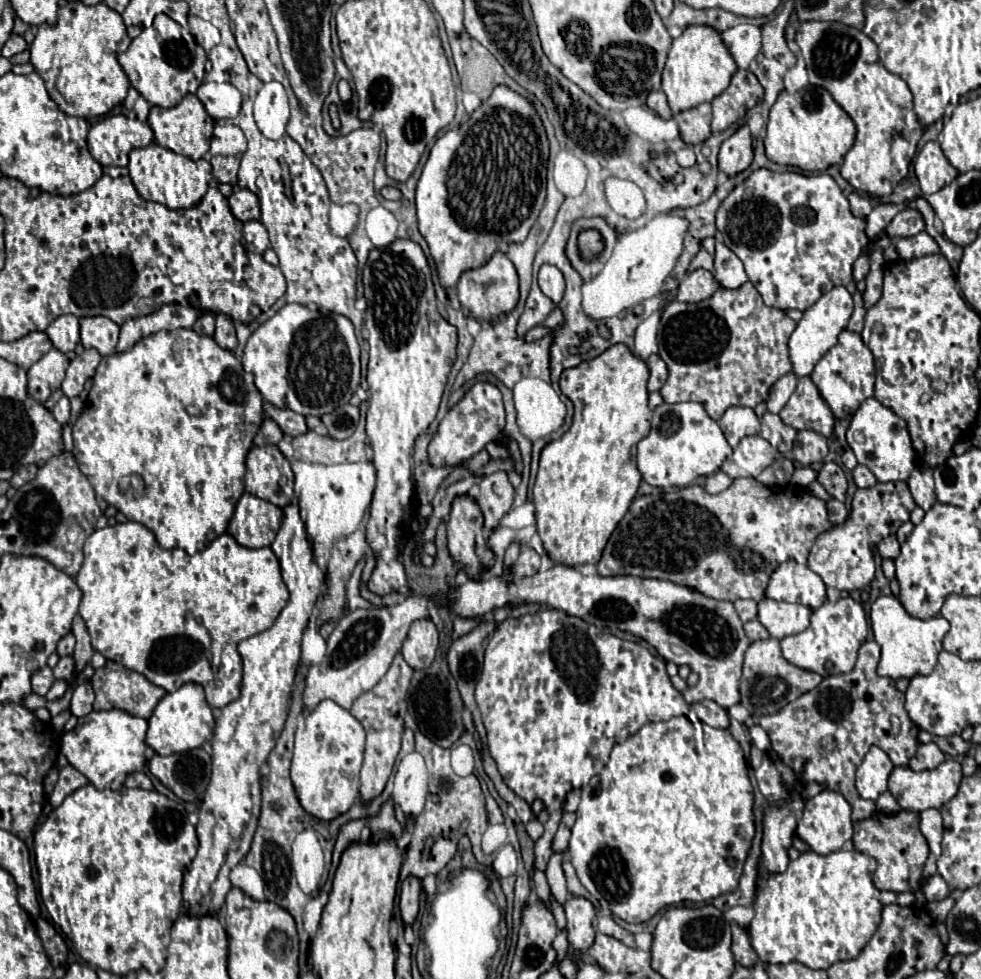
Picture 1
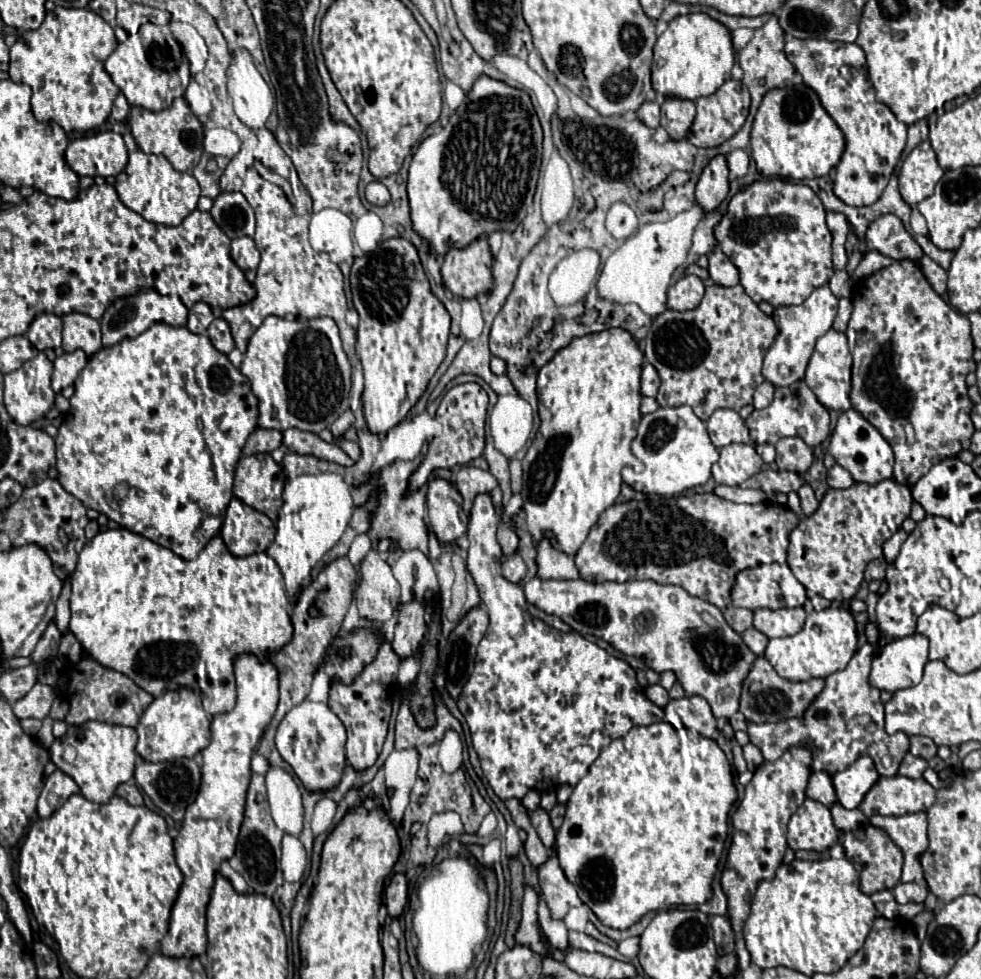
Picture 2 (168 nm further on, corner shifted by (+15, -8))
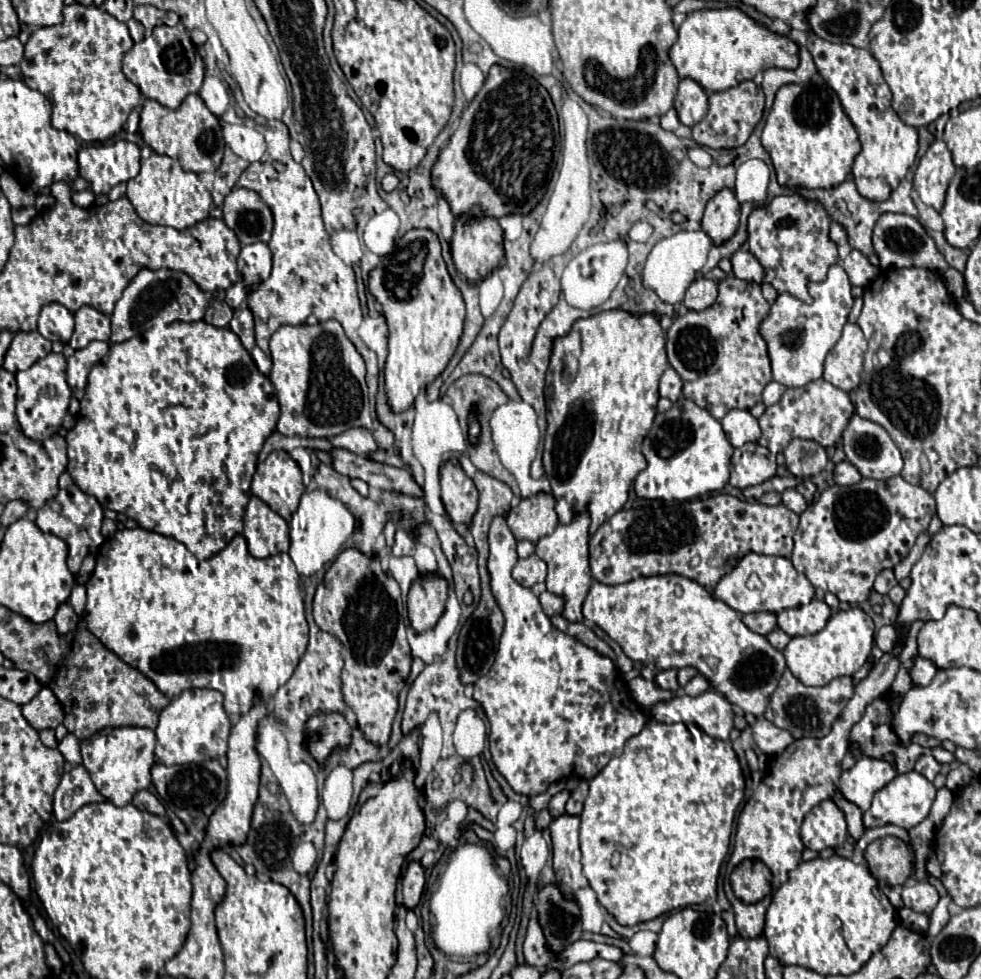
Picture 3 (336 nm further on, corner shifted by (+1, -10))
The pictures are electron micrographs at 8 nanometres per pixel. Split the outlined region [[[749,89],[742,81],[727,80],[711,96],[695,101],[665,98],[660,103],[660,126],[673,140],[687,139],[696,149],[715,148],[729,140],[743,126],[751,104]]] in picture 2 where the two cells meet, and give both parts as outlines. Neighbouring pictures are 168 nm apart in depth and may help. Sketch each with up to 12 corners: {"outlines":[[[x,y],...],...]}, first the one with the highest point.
{"outlines":[[[727,80],[694,101],[687,140],[715,148],[743,126],[751,104],[742,81]],[[665,98],[660,126],[685,140],[696,116],[692,100]]]}

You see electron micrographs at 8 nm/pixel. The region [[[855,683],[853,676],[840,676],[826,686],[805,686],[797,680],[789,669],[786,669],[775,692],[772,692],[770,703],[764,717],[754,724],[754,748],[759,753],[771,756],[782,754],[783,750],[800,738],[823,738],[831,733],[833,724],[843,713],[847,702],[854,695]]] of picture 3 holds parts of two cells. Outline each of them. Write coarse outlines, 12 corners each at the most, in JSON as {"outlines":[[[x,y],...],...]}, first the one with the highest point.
{"outlines":[[[786,669],[764,717],[793,739],[823,738],[853,676],[805,686]],[[765,717],[753,728],[755,750],[782,754],[794,740]]]}

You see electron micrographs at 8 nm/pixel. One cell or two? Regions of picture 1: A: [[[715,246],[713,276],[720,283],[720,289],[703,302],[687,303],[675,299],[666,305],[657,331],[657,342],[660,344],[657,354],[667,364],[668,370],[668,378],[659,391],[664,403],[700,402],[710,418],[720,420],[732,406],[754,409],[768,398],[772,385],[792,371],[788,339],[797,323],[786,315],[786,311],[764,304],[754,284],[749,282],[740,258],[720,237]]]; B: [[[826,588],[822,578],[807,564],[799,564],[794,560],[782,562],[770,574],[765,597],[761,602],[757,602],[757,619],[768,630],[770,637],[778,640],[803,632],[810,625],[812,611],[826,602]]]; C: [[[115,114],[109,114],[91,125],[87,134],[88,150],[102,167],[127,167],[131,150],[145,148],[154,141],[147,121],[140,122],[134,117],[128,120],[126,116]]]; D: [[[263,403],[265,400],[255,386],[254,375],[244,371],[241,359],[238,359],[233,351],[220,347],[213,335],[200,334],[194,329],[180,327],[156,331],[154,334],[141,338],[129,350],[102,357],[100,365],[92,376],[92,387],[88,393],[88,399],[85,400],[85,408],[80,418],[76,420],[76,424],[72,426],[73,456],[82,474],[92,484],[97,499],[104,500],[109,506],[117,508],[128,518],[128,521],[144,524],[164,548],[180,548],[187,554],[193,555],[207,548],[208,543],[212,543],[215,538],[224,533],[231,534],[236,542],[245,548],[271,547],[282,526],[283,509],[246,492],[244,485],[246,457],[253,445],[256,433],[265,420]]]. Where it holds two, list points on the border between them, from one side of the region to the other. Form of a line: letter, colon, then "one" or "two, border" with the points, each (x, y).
A: two, border (748, 281), (733, 289), (721, 287)
B: two, border (764, 597), (803, 603), (812, 610)
C: one
D: two, border (244, 490), (234, 506), (227, 525), (227, 532)

